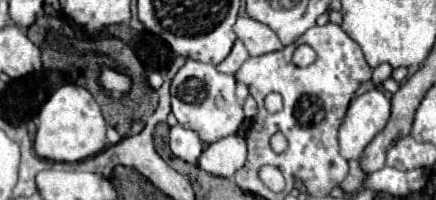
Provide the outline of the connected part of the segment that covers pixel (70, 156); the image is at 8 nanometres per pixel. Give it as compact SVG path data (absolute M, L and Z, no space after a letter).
M63 85L49 97L49 101L39 111L35 153L49 161L75 163L95 153L101 153L107 147L105 131L107 131L107 123L91 93L77 85Z

